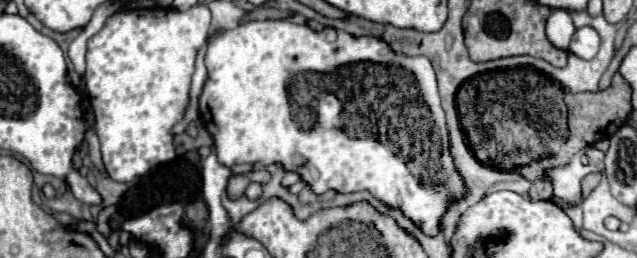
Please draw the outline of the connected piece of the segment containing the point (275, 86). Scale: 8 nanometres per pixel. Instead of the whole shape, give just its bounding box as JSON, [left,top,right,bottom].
[199,21,449,235]

